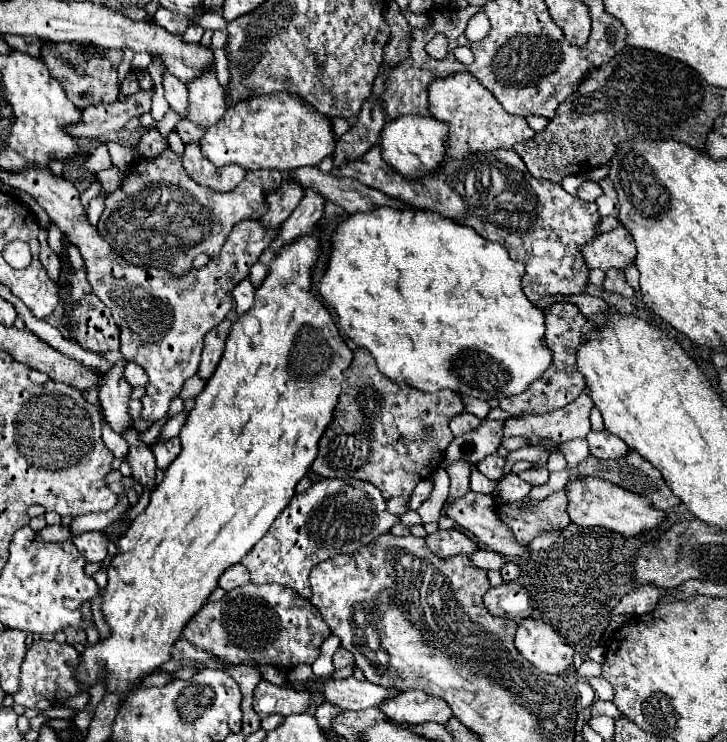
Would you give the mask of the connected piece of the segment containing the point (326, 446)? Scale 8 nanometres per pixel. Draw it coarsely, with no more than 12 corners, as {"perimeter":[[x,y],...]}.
{"perimeter":[[357,348],[313,472],[401,516],[453,440],[457,392],[415,392]]}

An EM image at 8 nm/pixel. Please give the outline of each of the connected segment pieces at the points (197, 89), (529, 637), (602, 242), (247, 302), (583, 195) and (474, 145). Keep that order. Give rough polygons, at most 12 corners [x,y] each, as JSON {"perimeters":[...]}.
{"perimeters":[[[211,68],[191,80],[185,118],[211,128],[225,114],[225,92]],[[523,620],[517,650],[545,674],[565,674],[573,648],[541,620]],[[619,226],[581,246],[589,268],[625,270],[635,242]],[[249,278],[235,286],[235,310],[239,316],[253,306],[255,286]],[[583,182],[575,196],[593,202],[601,196],[597,182]],[[469,72],[435,80],[429,112],[449,124],[447,156],[533,138]]]}

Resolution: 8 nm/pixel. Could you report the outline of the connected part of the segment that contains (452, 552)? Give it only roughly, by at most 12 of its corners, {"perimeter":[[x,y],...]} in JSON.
{"perimeter":[[461,530],[429,534],[427,548],[439,558],[471,556],[477,542]]}

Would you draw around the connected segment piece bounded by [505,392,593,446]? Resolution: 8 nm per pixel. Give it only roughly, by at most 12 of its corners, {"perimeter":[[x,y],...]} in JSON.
{"perimeter":[[591,398],[509,418],[505,436],[563,444],[591,430]]}

